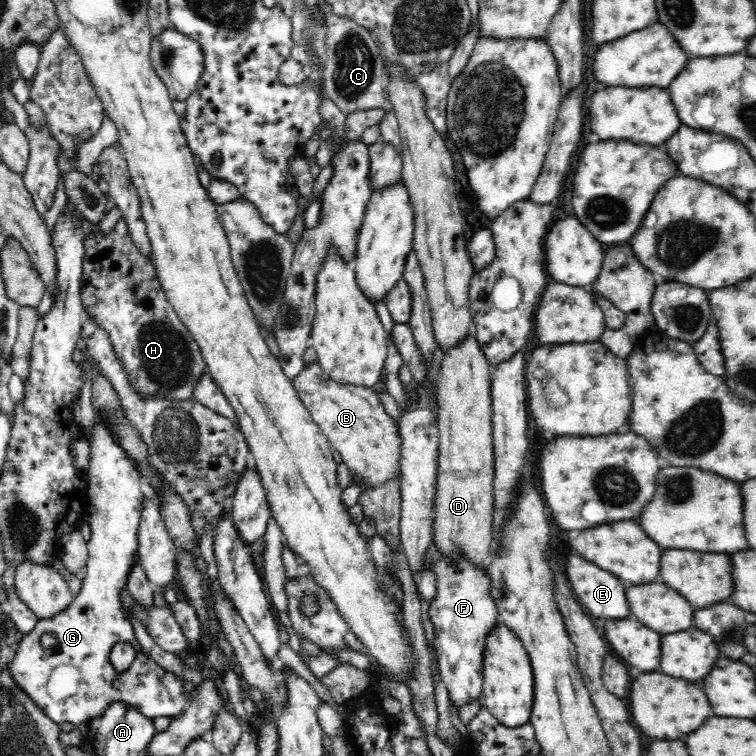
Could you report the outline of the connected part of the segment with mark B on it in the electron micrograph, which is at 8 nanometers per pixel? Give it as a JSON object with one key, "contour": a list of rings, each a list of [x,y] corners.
{"contour":[[[318,361],[303,365],[301,371],[291,378],[291,383],[321,433],[326,435],[333,450],[341,454],[350,476],[360,476],[370,486],[390,477],[400,477],[398,428],[384,412],[372,387],[336,381],[324,373]]]}

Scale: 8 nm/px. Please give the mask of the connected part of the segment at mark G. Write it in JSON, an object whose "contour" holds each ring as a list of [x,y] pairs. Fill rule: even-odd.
{"contour":[[[99,416],[91,430],[90,469],[88,478],[89,506],[88,524],[91,528],[87,542],[89,558],[84,566],[82,588],[64,611],[52,618],[38,620],[34,629],[23,636],[15,654],[14,661],[8,667],[10,679],[22,690],[26,697],[40,709],[52,722],[71,722],[76,727],[86,721],[100,718],[104,708],[114,700],[125,700],[131,708],[139,710],[146,717],[179,717],[191,702],[191,696],[197,689],[192,680],[178,676],[170,670],[164,670],[160,664],[142,651],[134,633],[134,626],[125,618],[121,610],[120,595],[125,586],[125,578],[135,561],[137,554],[137,528],[140,518],[140,499],[147,492],[142,482],[142,475],[136,466],[127,459],[122,448],[115,443]],[[119,642],[130,643],[135,650],[134,662],[128,670],[118,673],[109,659],[112,647]]]}

